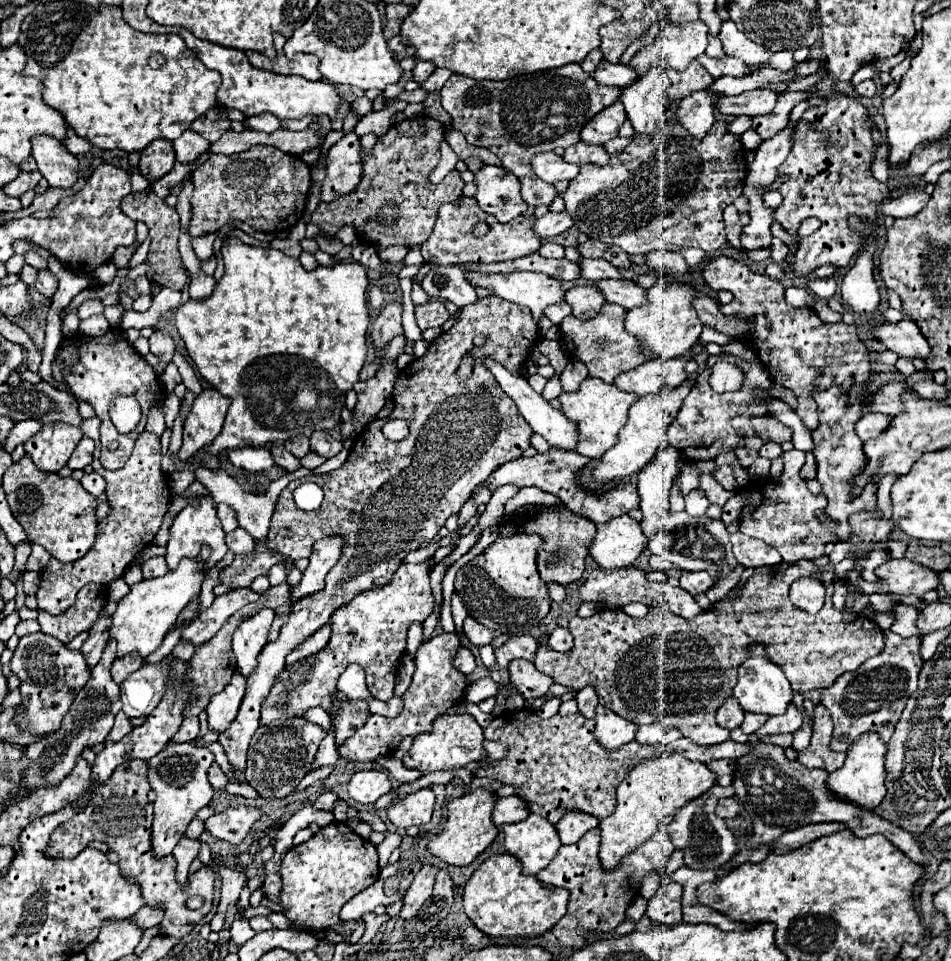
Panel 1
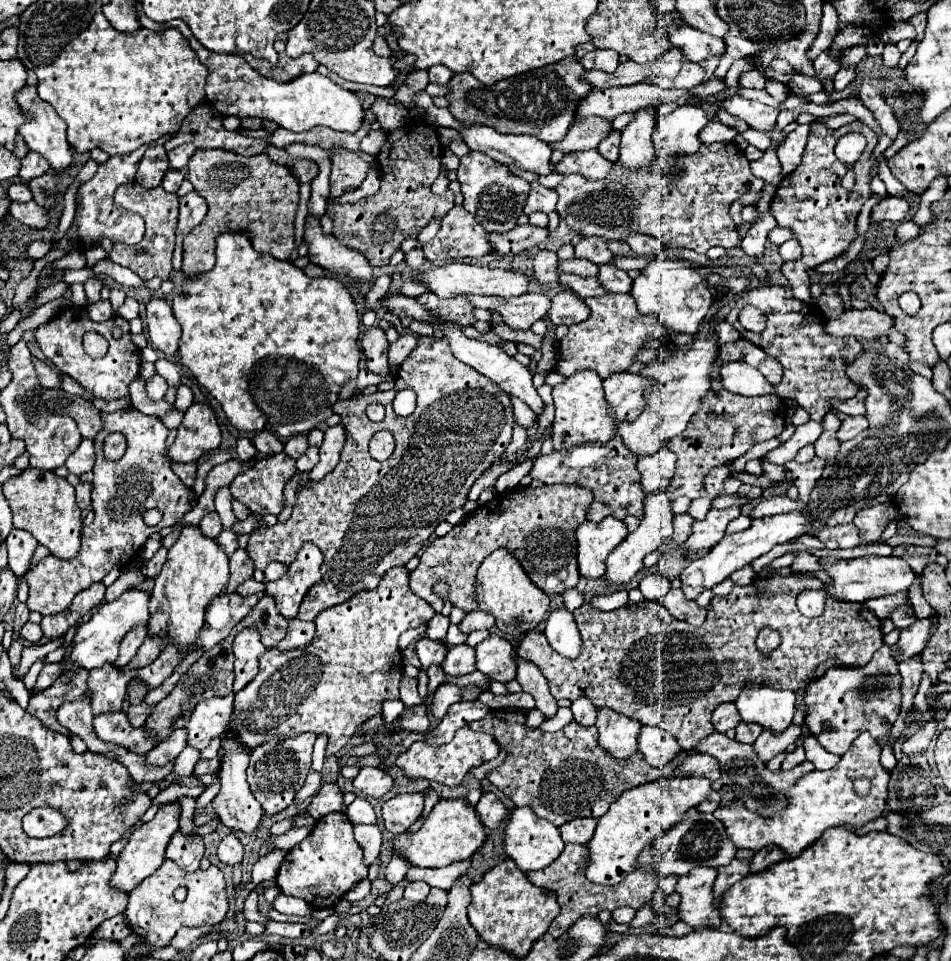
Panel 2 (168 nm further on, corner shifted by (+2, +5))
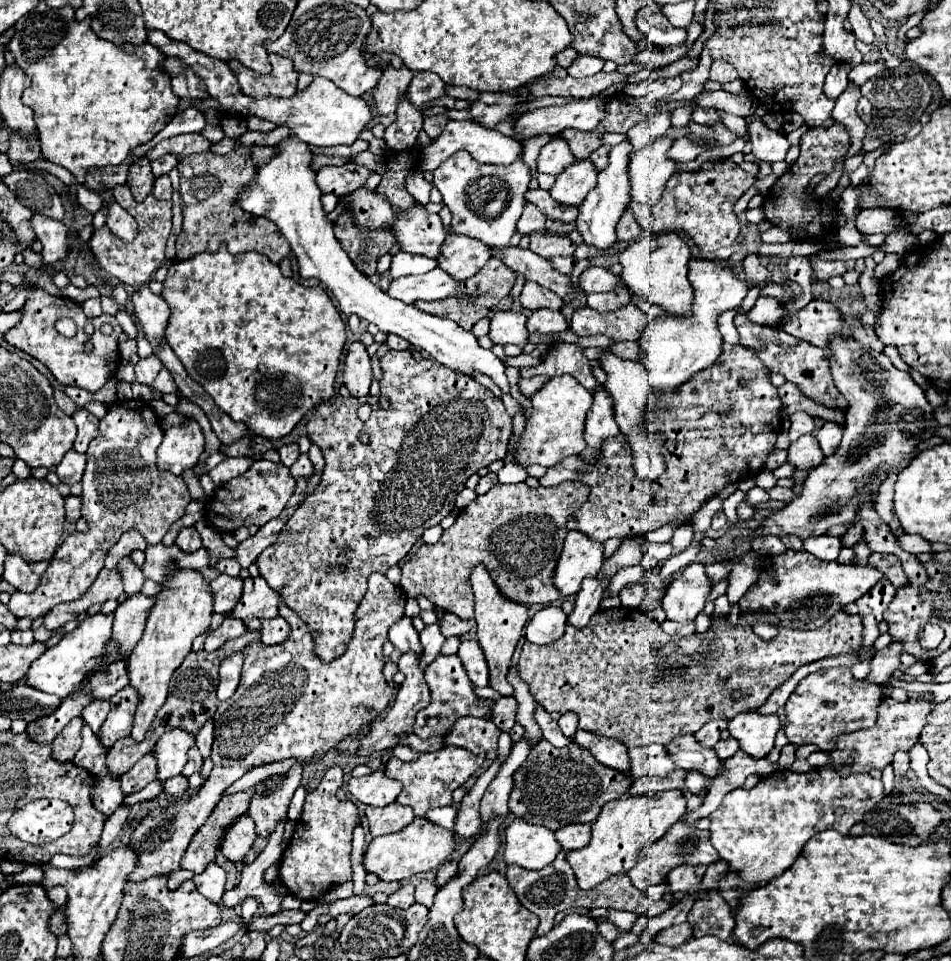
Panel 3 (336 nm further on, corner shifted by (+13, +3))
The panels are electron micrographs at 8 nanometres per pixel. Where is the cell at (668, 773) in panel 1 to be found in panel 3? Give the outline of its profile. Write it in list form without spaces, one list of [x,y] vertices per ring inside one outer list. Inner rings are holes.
[[[662,791],[656,795],[620,797],[602,807],[598,819],[592,825],[592,839],[580,851],[568,851],[566,861],[572,867],[578,887],[592,889],[616,873],[628,873],[636,865],[638,853],[646,845],[660,841],[670,825],[674,825],[686,813],[686,797],[680,791]]]

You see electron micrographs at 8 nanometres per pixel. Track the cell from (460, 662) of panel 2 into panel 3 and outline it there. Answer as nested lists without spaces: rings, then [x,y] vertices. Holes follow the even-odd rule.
[[[440,655],[426,667],[426,683],[432,693],[432,701],[426,709],[422,709],[414,723],[414,733],[420,739],[430,737],[444,737],[454,727],[454,721],[460,717],[492,717],[492,709],[480,705],[480,697],[474,693],[474,685],[470,685],[466,671],[462,669],[462,663],[458,661],[458,655]]]

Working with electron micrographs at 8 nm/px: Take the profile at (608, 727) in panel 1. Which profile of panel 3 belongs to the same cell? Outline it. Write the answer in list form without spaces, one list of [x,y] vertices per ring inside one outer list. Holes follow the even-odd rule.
[[[582,729],[576,731],[574,741],[578,745],[582,745],[584,749],[588,749],[594,755],[594,759],[598,759],[602,765],[616,769],[616,771],[630,773],[628,771],[630,769],[628,751],[620,741],[610,739],[610,737],[600,737],[600,735],[594,735],[590,731],[582,731]]]

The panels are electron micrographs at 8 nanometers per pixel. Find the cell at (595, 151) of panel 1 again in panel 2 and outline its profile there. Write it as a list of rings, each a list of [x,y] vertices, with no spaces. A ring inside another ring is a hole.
[[[589,149],[589,151],[575,151],[565,155],[559,163],[557,163],[557,171],[561,171],[563,175],[571,175],[571,173],[581,173],[587,179],[603,179],[611,169],[611,161],[607,161],[597,149]]]

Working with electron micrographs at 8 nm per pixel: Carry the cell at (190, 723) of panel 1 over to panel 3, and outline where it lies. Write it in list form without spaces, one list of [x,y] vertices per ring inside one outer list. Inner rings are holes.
[[[148,753],[130,771],[126,771],[120,777],[122,793],[130,795],[134,791],[140,791],[140,789],[144,789],[154,779],[156,779],[156,759],[154,759],[152,753]]]

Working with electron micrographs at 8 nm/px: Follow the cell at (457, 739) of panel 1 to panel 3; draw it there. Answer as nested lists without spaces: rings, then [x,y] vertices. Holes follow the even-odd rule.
[[[446,745],[446,747],[442,747],[442,749],[434,751],[434,753],[424,753],[414,763],[404,763],[404,761],[392,757],[388,761],[388,765],[386,765],[386,775],[404,785],[404,789],[398,795],[396,801],[402,803],[402,805],[412,807],[416,817],[422,817],[428,809],[452,805],[454,789],[464,785],[474,775],[474,771],[484,763],[484,757],[486,755],[474,755],[474,753],[466,751],[466,749]]]

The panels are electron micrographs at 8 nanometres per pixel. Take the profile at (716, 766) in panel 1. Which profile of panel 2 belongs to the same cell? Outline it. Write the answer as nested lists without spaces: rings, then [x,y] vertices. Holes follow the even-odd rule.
[[[691,755],[681,767],[675,769],[675,775],[701,775],[711,781],[719,779],[719,763],[711,755]]]

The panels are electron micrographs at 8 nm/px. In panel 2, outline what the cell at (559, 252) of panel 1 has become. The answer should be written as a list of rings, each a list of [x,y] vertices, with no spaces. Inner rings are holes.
[[[541,249],[535,255],[535,279],[543,283],[543,287],[555,287],[557,285],[557,253],[551,249]]]

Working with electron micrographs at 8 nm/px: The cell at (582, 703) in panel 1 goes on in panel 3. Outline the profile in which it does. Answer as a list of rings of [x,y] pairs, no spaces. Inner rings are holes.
[[[566,713],[566,715],[562,715],[560,719],[558,719],[558,727],[562,729],[562,733],[566,735],[566,737],[574,737],[574,733],[576,733],[576,727],[578,725],[578,717],[574,715],[574,713]]]

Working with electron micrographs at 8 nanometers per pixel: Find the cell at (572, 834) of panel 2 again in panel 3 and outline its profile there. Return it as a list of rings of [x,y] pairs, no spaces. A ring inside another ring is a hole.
[[[590,823],[566,825],[566,827],[562,827],[562,829],[556,831],[556,839],[562,845],[562,849],[566,849],[566,851],[582,849],[590,841],[590,827],[592,827]]]

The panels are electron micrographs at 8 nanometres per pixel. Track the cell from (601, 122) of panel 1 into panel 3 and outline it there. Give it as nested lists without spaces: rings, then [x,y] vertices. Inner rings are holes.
[[[552,139],[548,145],[542,147],[538,155],[538,173],[548,173],[548,175],[558,175],[562,169],[574,163],[574,155],[568,149],[568,143],[564,139]]]

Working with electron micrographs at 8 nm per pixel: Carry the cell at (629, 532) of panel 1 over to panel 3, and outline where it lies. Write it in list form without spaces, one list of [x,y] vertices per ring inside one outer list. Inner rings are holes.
[[[568,531],[564,549],[552,575],[554,587],[562,597],[576,595],[582,579],[598,573],[602,567],[602,549],[602,543],[588,539],[578,531]]]

